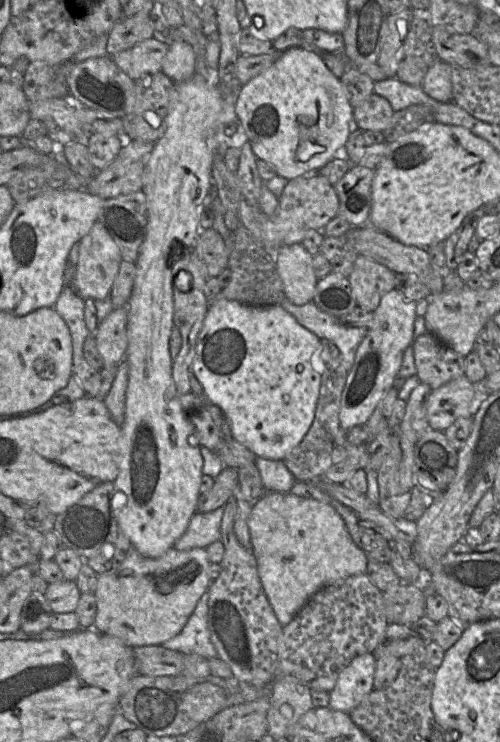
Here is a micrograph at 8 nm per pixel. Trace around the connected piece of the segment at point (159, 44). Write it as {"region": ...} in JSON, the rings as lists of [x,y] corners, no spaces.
{"region":[[[156,38],[144,40],[113,56],[114,63],[132,80],[161,72],[169,44]]]}

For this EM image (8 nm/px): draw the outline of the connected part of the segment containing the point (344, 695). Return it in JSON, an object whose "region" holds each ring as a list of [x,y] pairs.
{"region":[[[373,653],[355,657],[341,672],[330,692],[328,707],[349,714],[373,690],[375,669]]]}

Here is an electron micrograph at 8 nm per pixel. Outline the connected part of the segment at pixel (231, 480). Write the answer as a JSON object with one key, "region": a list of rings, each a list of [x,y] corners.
{"region":[[[224,467],[214,479],[212,488],[198,497],[196,512],[208,513],[216,510],[232,498],[238,483],[238,473],[235,469]]]}

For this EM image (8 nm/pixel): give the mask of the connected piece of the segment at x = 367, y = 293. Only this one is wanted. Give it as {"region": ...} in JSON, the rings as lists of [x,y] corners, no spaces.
{"region":[[[356,256],[348,281],[357,306],[375,311],[383,295],[395,289],[395,274],[365,256]]]}

